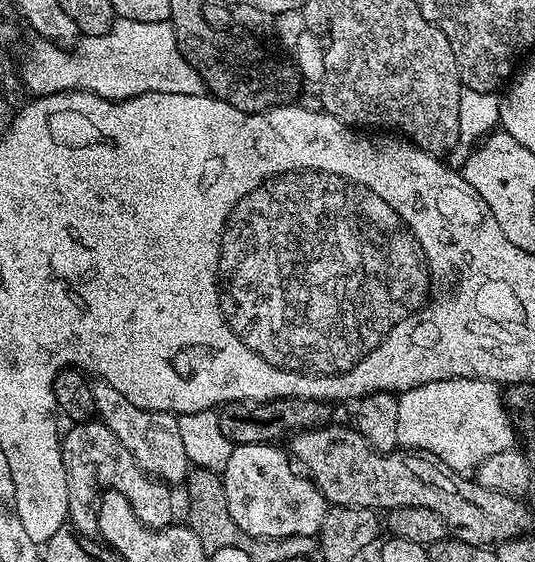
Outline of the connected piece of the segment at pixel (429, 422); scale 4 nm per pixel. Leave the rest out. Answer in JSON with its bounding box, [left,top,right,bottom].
[398,378,516,472]

